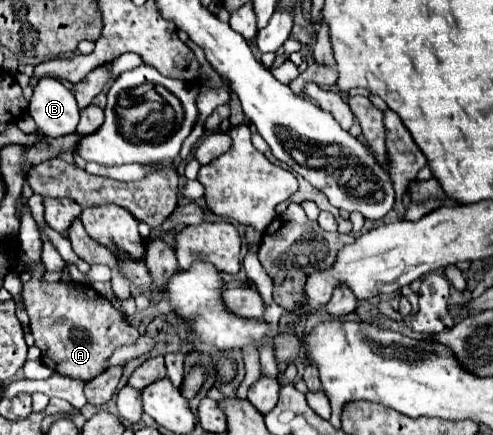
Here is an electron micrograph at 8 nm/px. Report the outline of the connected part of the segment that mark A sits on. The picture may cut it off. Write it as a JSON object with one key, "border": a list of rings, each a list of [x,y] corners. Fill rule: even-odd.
{"border":[[[42,261],[24,264],[24,269],[31,270],[33,277],[24,285],[22,297],[30,315],[30,331],[42,351],[42,361],[56,373],[84,381],[94,379],[104,371],[106,359],[118,347],[134,343],[140,333],[90,285],[74,281],[42,281],[40,270],[44,272],[44,269],[41,266],[44,266]]]}

